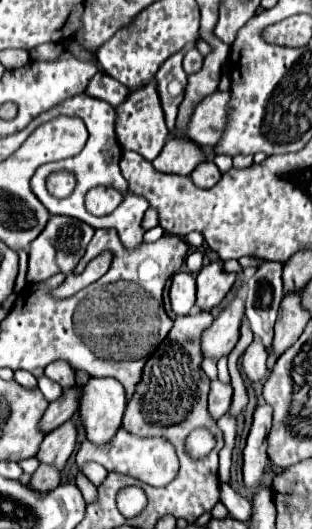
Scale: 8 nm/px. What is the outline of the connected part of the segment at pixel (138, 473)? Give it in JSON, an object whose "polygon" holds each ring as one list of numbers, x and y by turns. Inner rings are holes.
{"polygon":[[123,426,117,430,117,434,105,446,97,446,89,440,81,442,79,452,77,452,79,468,91,460,99,462,107,470,133,476,133,478,141,480,143,484,149,484,149,486,167,486,177,476,177,470,179,470,175,446,167,438,137,438,137,436,129,434]]}

